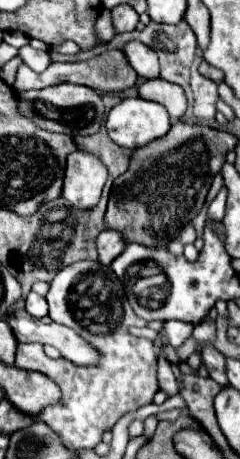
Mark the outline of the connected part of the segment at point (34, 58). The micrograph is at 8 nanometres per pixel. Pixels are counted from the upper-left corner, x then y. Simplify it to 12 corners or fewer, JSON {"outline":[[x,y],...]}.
{"outline":[[20,48],[20,58],[32,70],[42,72],[50,66],[50,52]]}

